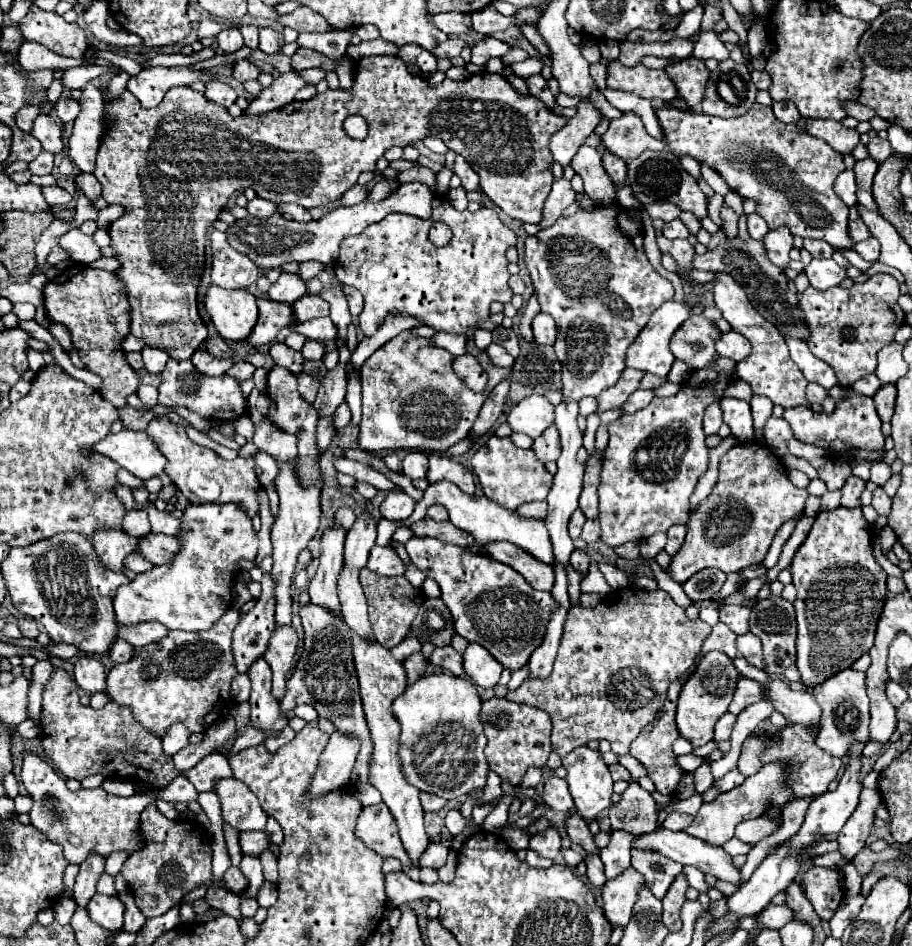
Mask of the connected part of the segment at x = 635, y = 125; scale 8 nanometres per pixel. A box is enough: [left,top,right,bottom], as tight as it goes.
[601,113,666,163]

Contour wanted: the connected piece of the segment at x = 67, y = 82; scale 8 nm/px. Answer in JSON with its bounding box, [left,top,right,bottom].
[61,65,121,89]

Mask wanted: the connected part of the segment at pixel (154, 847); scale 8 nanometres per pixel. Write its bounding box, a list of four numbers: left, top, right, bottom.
[121,805,213,917]

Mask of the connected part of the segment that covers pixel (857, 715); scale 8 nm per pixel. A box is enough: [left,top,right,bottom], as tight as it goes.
[813,669,869,757]

